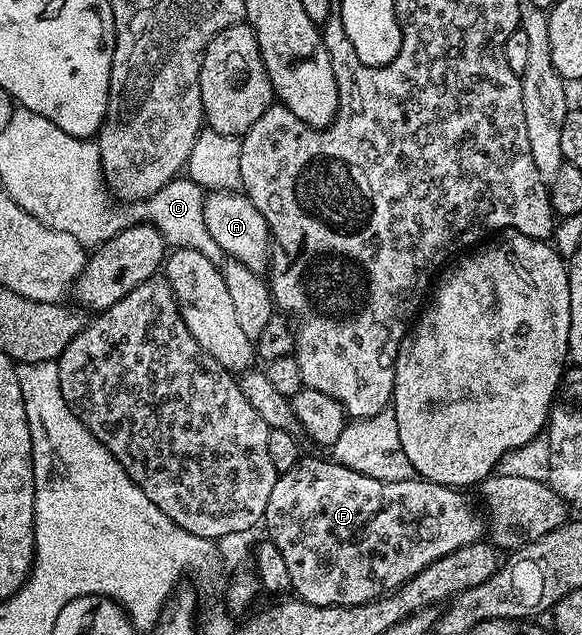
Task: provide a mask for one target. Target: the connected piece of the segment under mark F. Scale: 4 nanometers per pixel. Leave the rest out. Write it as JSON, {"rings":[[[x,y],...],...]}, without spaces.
{"rings":[[[300,456],[299,462],[289,471],[279,474],[277,483],[273,483],[273,492],[269,494],[269,507],[265,507],[263,521],[267,525],[266,536],[281,551],[282,558],[285,559],[289,567],[289,579],[294,596],[300,601],[310,605],[320,605],[321,607],[333,607],[334,605],[360,605],[376,601],[378,597],[383,597],[387,593],[400,589],[413,575],[417,575],[429,563],[449,555],[449,551],[457,551],[457,547],[471,545],[474,541],[484,540],[488,532],[489,525],[482,516],[478,517],[469,506],[463,502],[462,492],[456,491],[450,485],[439,485],[435,481],[424,481],[418,476],[411,476],[408,481],[378,481],[369,475],[361,475],[344,465],[338,465],[334,459],[322,461],[319,457]]]}

